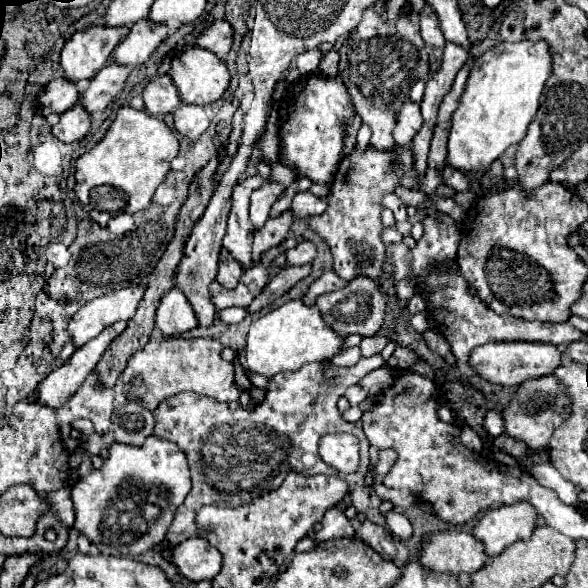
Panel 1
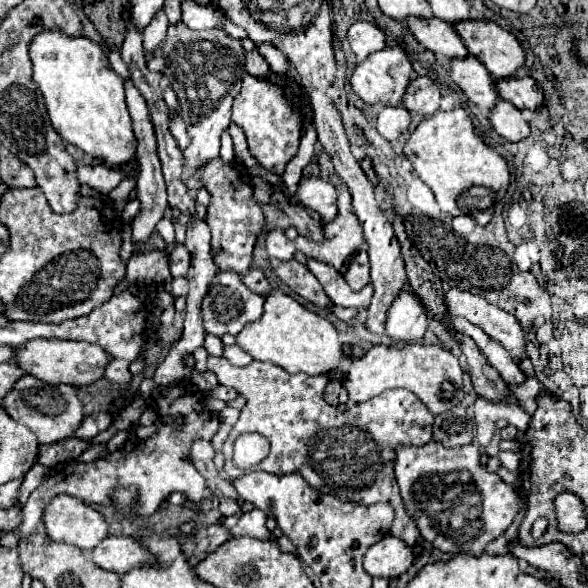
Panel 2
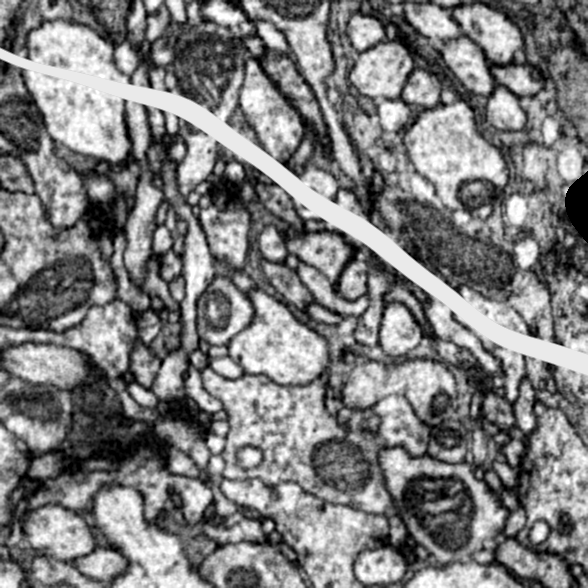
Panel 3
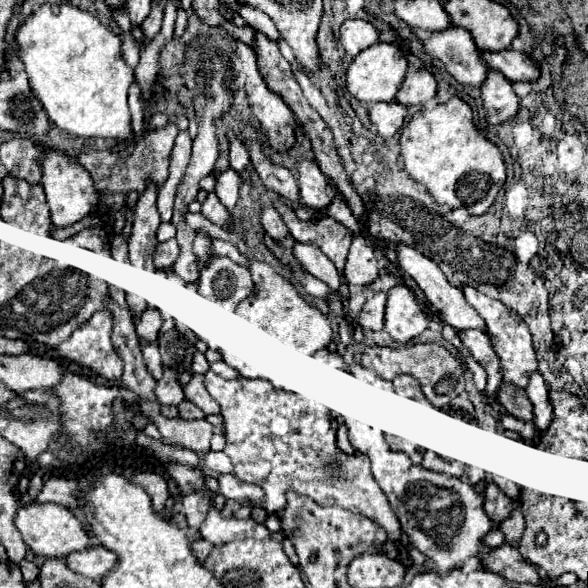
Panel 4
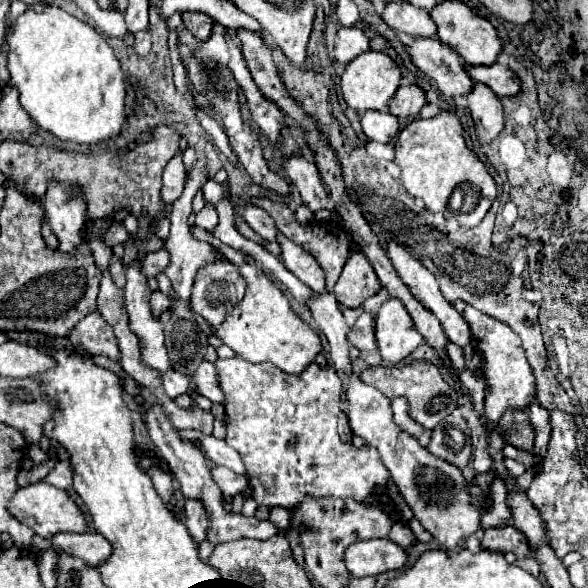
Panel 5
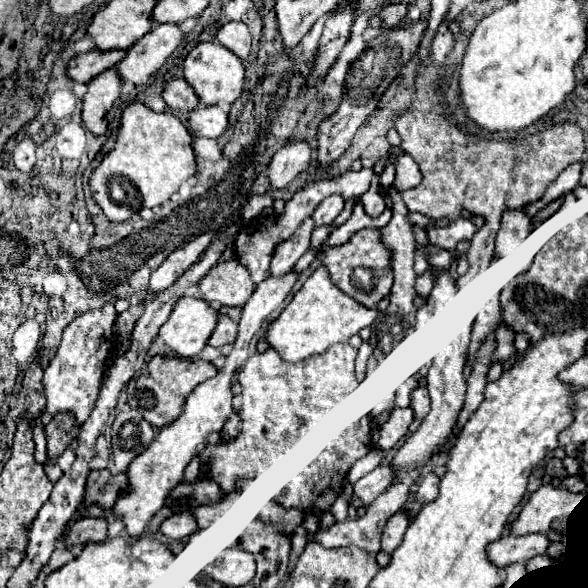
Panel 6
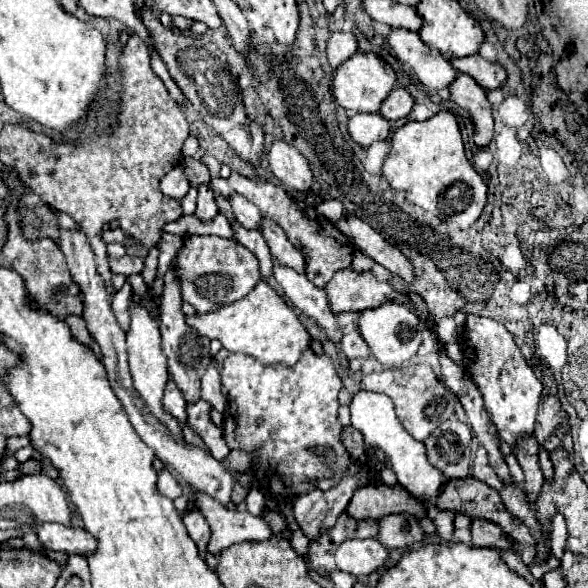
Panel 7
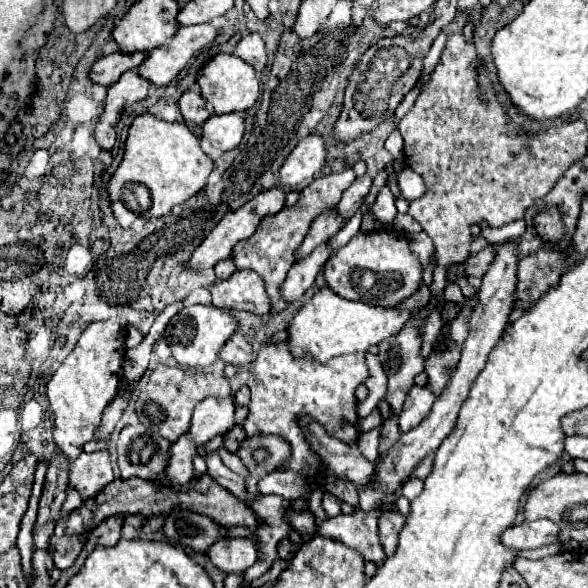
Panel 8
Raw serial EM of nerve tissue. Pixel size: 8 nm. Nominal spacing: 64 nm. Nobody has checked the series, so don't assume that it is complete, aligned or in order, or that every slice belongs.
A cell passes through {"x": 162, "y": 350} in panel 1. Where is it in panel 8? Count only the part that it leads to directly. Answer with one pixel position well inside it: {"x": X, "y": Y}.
{"x": 165, "y": 405}

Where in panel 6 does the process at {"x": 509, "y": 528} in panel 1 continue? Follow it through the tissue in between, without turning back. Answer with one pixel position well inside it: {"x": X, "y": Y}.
{"x": 552, "y": 511}

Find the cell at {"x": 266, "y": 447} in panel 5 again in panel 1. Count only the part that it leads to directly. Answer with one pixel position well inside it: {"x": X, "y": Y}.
{"x": 233, "y": 460}

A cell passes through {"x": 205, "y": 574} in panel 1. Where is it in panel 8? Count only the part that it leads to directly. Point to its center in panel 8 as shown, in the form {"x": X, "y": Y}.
{"x": 233, "y": 555}

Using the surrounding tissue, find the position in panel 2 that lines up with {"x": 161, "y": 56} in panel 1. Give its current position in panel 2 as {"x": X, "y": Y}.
{"x": 426, "y": 56}

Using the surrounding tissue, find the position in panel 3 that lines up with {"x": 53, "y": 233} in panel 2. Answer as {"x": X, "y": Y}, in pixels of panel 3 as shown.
{"x": 51, "y": 237}

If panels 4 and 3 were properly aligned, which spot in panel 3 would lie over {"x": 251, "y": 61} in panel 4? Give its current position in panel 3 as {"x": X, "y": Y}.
{"x": 252, "y": 63}

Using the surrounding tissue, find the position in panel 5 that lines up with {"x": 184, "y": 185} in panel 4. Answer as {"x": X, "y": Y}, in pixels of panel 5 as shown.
{"x": 180, "y": 195}

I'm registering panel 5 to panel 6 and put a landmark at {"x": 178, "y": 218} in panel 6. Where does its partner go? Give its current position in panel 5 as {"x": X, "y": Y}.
{"x": 407, "y": 221}

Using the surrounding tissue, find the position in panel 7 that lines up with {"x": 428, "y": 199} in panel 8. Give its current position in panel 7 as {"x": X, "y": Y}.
{"x": 159, "y": 199}

